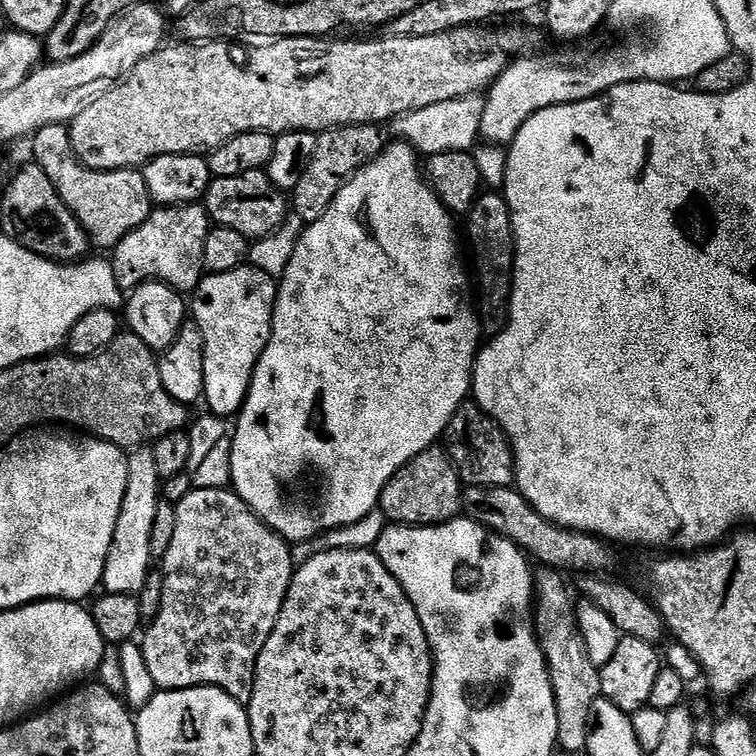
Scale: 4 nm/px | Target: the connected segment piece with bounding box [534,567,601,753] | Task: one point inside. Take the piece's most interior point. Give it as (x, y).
(575, 680)

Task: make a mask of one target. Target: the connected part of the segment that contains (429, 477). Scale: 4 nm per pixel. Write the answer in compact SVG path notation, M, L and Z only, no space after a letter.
M433 446L419 452L392 475L382 490L378 508L384 513L385 521L393 524L433 528L436 524L449 524L461 515L464 490L460 472L447 451L443 447Z

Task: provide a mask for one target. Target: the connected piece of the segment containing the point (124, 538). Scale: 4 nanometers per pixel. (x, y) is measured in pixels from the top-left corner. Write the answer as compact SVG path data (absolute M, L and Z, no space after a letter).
M151 447L135 449L128 456L126 494L122 498L122 510L118 514L118 526L114 526L114 538L110 542L110 554L106 554L102 588L105 593L136 596L144 589L148 573L153 571L154 557L150 550L150 530L154 527L154 514L162 502L162 481L158 466L154 466Z

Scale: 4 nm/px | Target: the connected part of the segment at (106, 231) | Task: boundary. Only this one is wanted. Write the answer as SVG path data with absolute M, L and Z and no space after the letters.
M51 124L38 130L30 140L32 143L31 159L42 170L46 170L46 178L54 182L54 190L66 202L66 206L74 214L74 218L84 227L89 241L105 250L111 250L126 238L146 218L150 218L154 205L150 198L150 190L146 190L146 178L143 171L134 168L99 172L88 168L72 153L72 143L68 137L68 124Z

